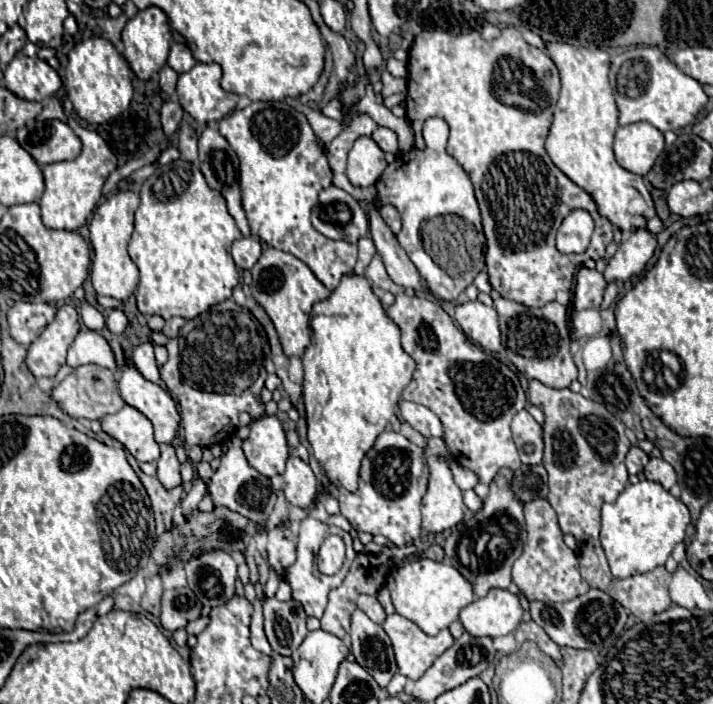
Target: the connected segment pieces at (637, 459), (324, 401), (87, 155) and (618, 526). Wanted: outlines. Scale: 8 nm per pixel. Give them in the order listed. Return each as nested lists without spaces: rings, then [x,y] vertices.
[[[632,446],[626,456],[626,468],[630,474],[640,474],[648,464],[648,454],[642,452],[638,446]]]
[[[344,274],[338,288],[332,290],[326,300],[316,302],[310,314],[312,344],[302,354],[308,442],[312,446],[312,454],[328,474],[330,490],[334,490],[336,486],[356,490],[360,462],[368,452],[368,446],[372,446],[378,434],[388,428],[388,422],[396,412],[400,394],[404,386],[408,386],[416,364],[412,356],[408,356],[400,346],[400,328],[384,312],[380,298],[370,288],[366,276]]]
[[[74,126],[74,132],[82,138],[82,154],[70,162],[56,162],[56,164],[46,164],[42,168],[44,172],[44,182],[46,190],[40,198],[40,208],[42,208],[42,222],[48,228],[54,230],[78,230],[84,226],[94,212],[98,200],[100,200],[100,190],[104,180],[112,170],[116,170],[116,154],[110,150],[110,146],[102,140],[102,136],[94,130],[86,130],[82,126]]]
[[[648,480],[630,484],[616,502],[602,506],[600,542],[610,562],[612,576],[622,580],[632,574],[650,572],[656,566],[664,566],[674,546],[686,538],[688,524],[688,508],[660,484]]]

